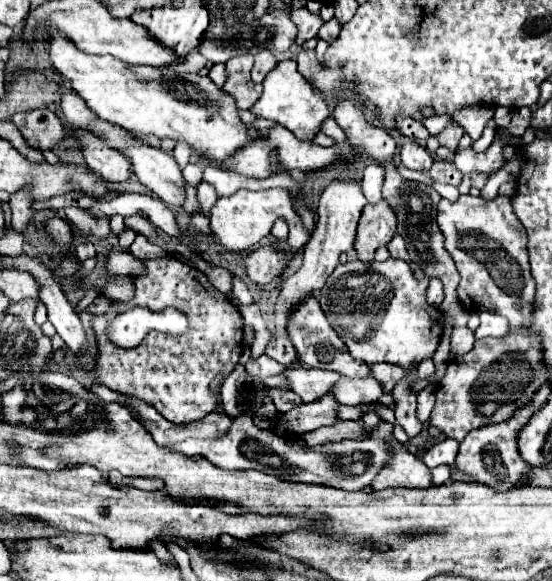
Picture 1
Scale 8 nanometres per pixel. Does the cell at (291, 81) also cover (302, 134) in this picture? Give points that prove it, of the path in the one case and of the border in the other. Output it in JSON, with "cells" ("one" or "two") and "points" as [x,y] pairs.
{"cells":"one","points":[[299,109]]}

